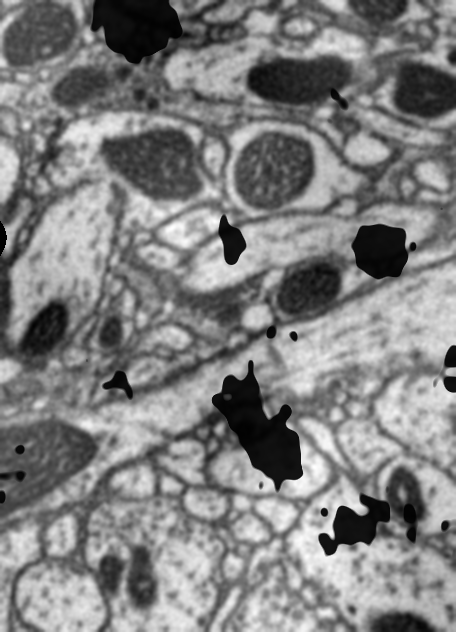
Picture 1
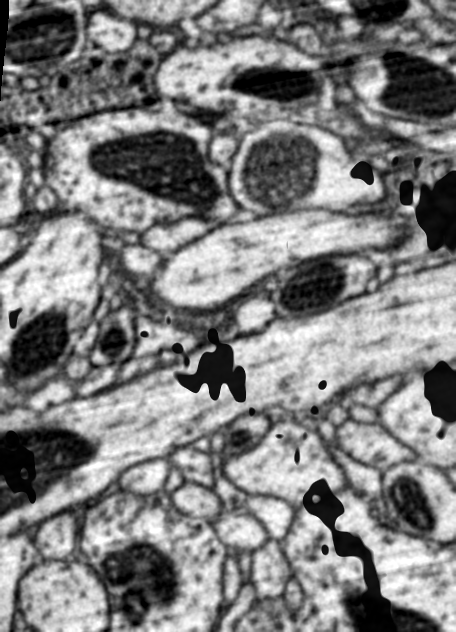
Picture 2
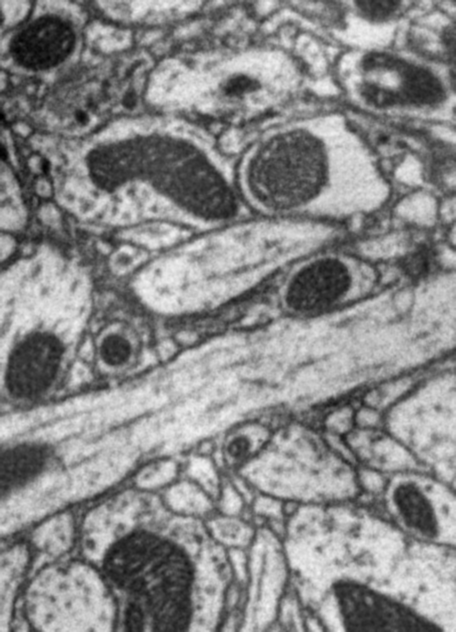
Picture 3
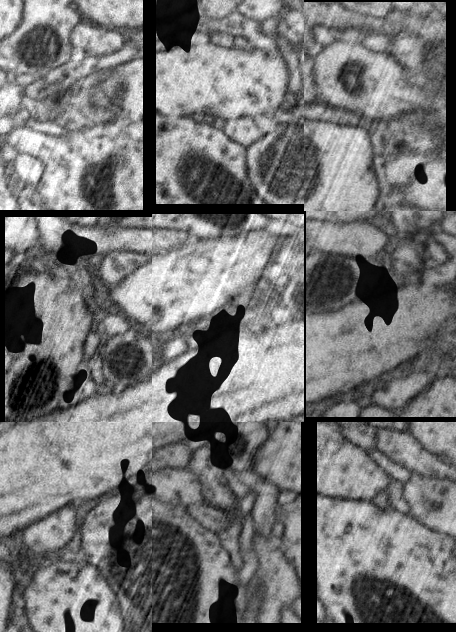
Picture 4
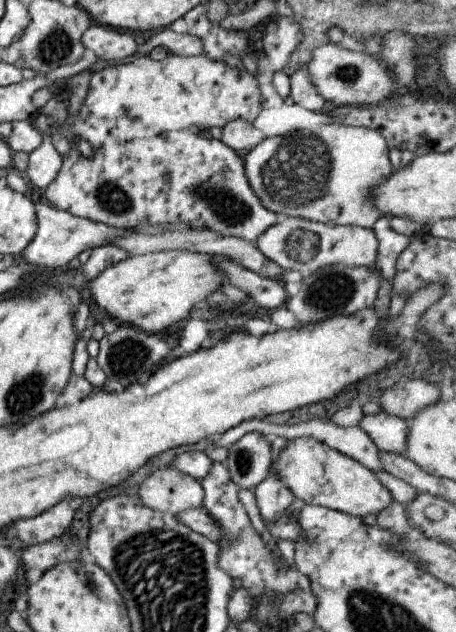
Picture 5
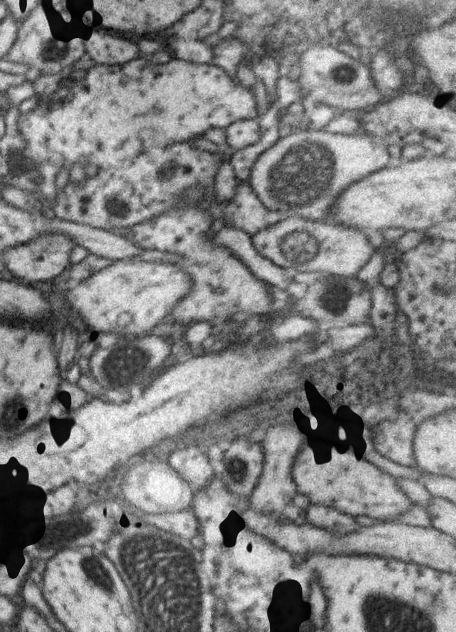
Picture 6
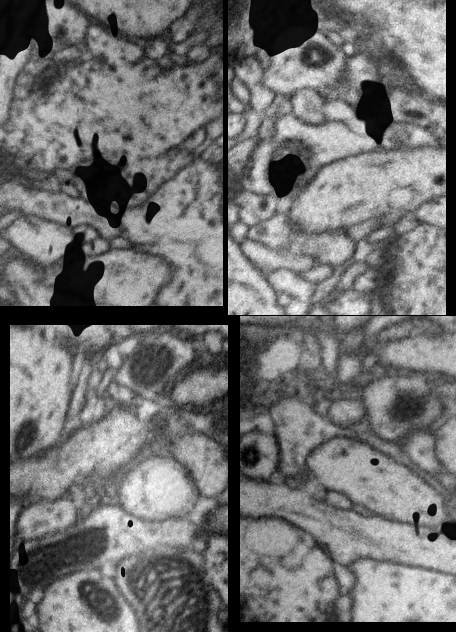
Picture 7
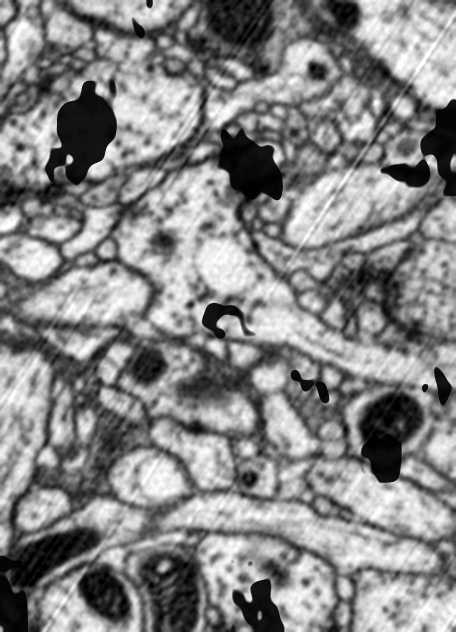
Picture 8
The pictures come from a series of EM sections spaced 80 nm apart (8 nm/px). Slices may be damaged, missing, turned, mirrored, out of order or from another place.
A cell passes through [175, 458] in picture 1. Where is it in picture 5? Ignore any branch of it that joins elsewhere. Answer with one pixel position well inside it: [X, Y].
[241, 552]

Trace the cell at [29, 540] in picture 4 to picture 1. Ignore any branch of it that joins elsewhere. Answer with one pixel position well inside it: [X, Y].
[61, 537]

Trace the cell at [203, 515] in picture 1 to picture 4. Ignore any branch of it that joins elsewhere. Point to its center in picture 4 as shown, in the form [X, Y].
[173, 485]

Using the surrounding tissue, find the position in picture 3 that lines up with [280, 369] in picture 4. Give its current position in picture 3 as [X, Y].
[281, 366]

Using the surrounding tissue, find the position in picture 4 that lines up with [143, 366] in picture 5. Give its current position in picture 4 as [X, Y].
[148, 372]

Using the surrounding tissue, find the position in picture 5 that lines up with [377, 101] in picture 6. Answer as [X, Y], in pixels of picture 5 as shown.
[371, 100]

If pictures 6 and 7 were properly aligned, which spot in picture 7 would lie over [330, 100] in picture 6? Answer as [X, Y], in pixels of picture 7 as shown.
[313, 83]

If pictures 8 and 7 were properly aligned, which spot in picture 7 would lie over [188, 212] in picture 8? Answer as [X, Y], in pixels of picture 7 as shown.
[185, 208]

